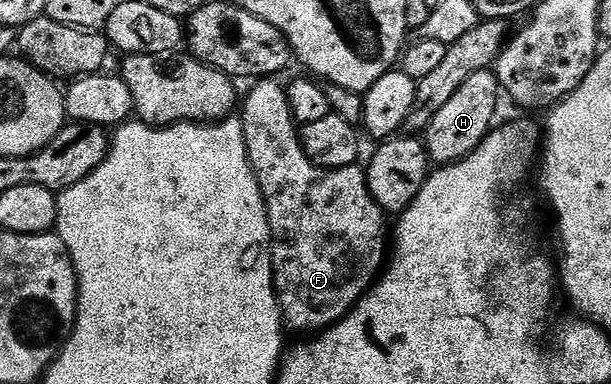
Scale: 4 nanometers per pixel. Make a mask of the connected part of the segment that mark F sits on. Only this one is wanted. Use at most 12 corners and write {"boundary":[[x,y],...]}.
{"boundary":[[285,85],[243,97],[285,325],[316,334],[386,264],[360,166],[304,152]]}

